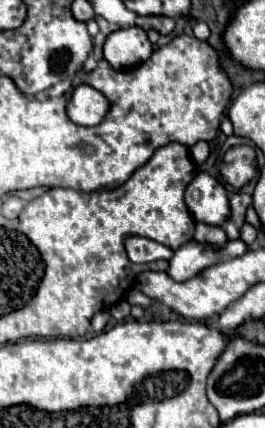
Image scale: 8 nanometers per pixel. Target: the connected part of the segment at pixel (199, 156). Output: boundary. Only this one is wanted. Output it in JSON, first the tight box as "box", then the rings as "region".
{"box":[190,141,208,165],"region":[[[198,141],[192,149],[190,149],[190,155],[192,155],[192,159],[200,165],[200,163],[204,163],[206,161],[206,157],[208,157],[208,143],[206,141]]]}

